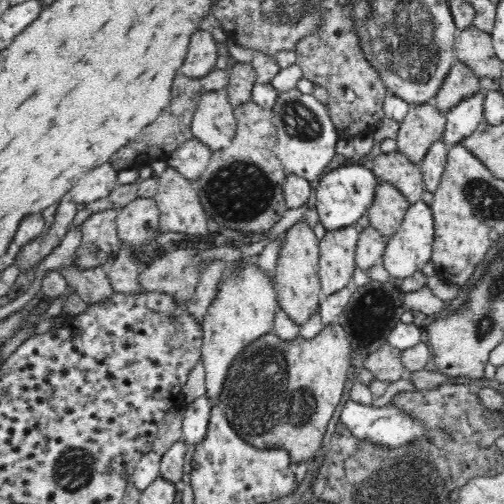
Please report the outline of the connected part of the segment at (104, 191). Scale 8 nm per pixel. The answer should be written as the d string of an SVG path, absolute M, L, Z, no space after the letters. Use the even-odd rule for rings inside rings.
M105 162L87 172L69 191L67 197L74 203L92 203L109 196L119 185L119 171L112 163Z

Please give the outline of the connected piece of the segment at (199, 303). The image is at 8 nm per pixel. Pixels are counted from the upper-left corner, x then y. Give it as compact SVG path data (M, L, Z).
M221 258L214 259L202 272L199 274L199 282L194 292L194 298L189 300L187 309L189 313L202 325L204 316L208 306L212 304L212 300L218 294L218 288L224 280L226 274L226 263Z

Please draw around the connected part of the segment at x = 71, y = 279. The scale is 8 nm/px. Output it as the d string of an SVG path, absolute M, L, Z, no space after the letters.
M73 264L60 266L59 270L70 288L89 305L104 302L115 293L102 266L80 269Z

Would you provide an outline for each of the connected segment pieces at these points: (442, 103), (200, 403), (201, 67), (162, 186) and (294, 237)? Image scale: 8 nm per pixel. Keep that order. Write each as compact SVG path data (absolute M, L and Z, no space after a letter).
M457 61L446 76L441 90L436 94L438 110L450 110L462 100L483 92L478 78L464 63Z
M200 396L189 403L182 422L182 440L195 445L204 440L212 407L213 403L207 396Z
M194 32L194 38L190 40L188 56L184 60L184 66L180 68L182 74L191 79L200 79L214 70L218 60L217 40L210 32Z
M167 166L157 176L158 189L154 197L159 208L160 232L181 232L189 242L200 240L207 234L206 213L199 195L192 188L190 179L182 176L174 167Z
M298 220L284 233L280 256L274 268L273 283L277 301L283 311L298 325L306 324L308 318L318 310L323 297L319 277L319 240L314 231L303 220Z

